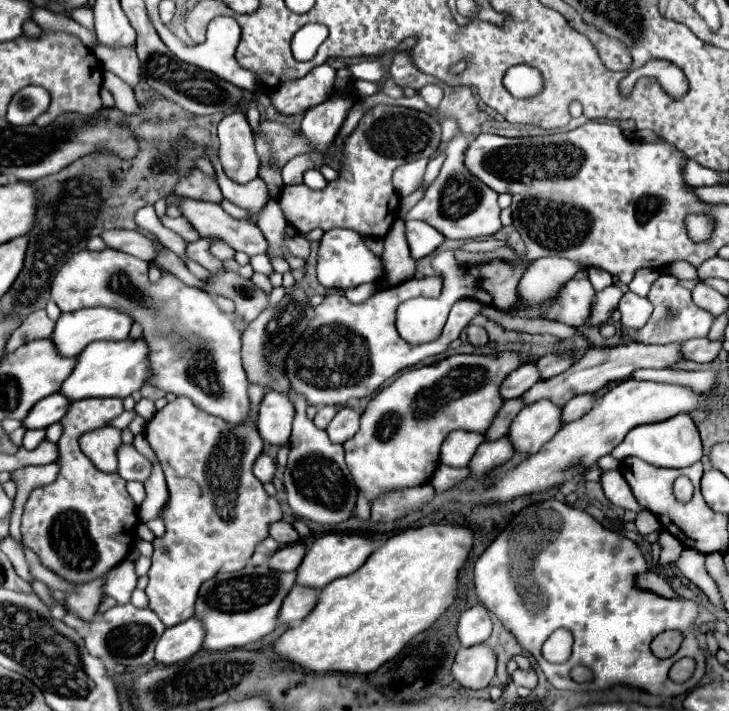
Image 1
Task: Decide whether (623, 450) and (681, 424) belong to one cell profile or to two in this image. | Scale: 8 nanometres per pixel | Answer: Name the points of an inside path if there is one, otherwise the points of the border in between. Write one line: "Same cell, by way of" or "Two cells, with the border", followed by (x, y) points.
Same cell, by way of (636, 447), (658, 432)

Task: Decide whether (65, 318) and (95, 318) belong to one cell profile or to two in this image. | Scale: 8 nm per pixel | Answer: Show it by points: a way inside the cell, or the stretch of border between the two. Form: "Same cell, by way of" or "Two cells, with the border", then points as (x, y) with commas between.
Same cell, by way of (81, 322)

